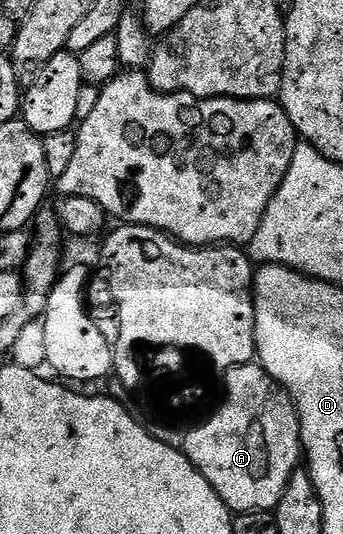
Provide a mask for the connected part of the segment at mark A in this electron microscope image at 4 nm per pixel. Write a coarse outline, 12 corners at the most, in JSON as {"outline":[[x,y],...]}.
{"outline":[[257,362],[186,456],[234,513],[273,511],[304,455],[292,397]]}

